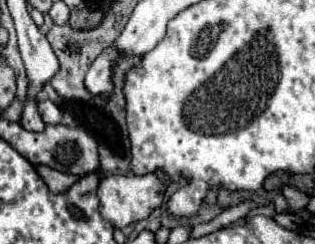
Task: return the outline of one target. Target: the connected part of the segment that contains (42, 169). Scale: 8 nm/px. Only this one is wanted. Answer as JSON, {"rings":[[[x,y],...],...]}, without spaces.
{"rings":[[[39,165],[37,167],[37,173],[41,175],[41,179],[47,183],[47,187],[53,191],[53,193],[65,193],[73,183],[77,183],[79,177],[75,175],[69,175],[69,173],[61,173],[61,171],[55,171],[47,165]]]}

